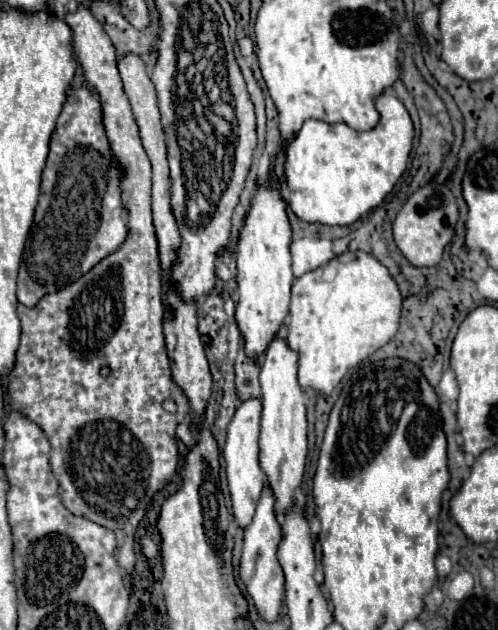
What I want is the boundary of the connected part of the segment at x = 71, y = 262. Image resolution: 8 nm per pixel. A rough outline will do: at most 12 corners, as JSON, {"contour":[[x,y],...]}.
{"contour":[[100,96],[58,116],[18,302],[34,308],[128,236]]}

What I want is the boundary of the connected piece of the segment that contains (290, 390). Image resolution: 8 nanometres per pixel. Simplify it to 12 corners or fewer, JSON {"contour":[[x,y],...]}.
{"contour":[[274,338],[260,368],[260,468],[276,514],[306,464],[298,356]]}

